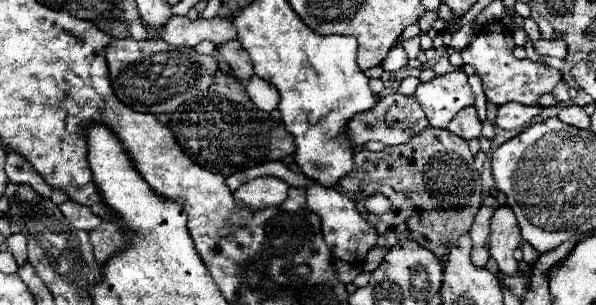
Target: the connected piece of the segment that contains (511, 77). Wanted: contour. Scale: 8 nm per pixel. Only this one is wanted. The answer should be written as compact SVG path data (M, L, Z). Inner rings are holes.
M497 22L495 26L487 26L483 32L479 32L473 42L461 50L461 56L467 64L471 64L477 72L477 76L483 82L483 90L489 102L493 104L507 104L507 102L519 102L519 104L537 104L543 94L553 92L553 88L563 80L563 74L547 64L531 62L529 58L515 58L513 56L513 36L509 36L509 30Z

